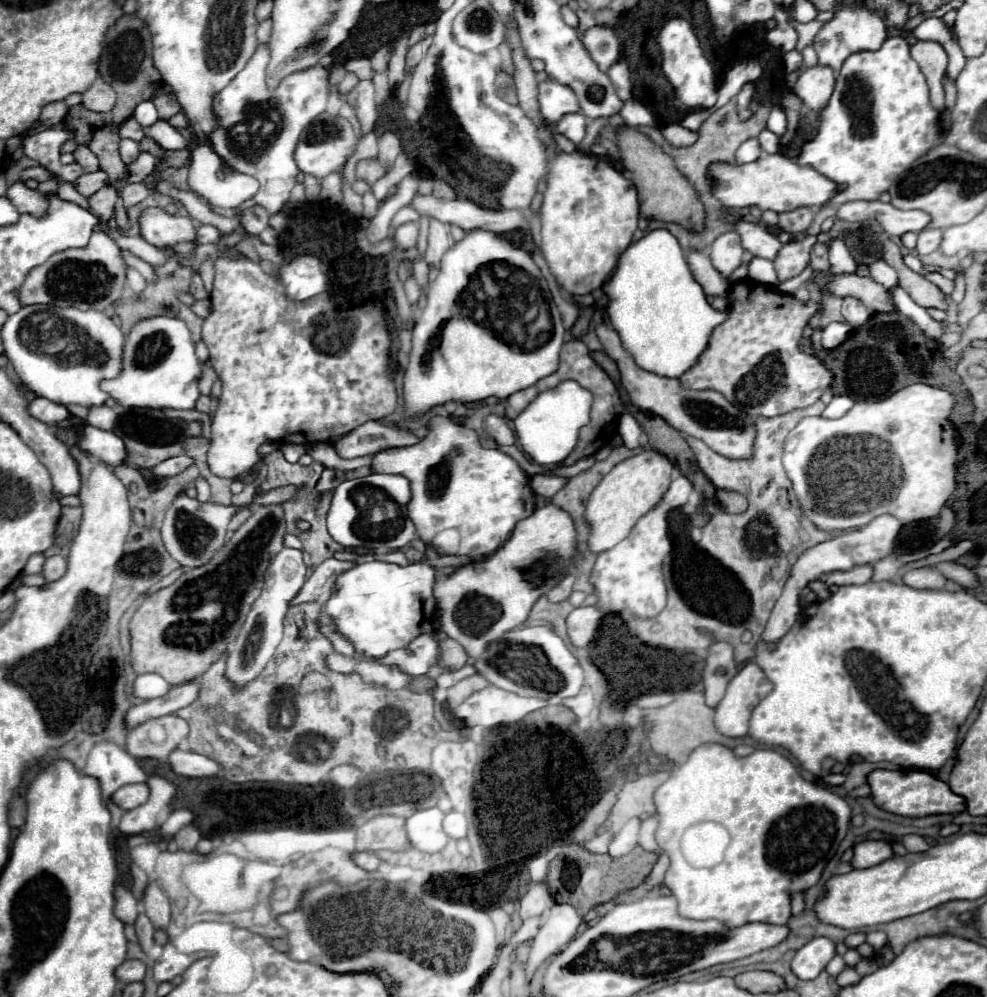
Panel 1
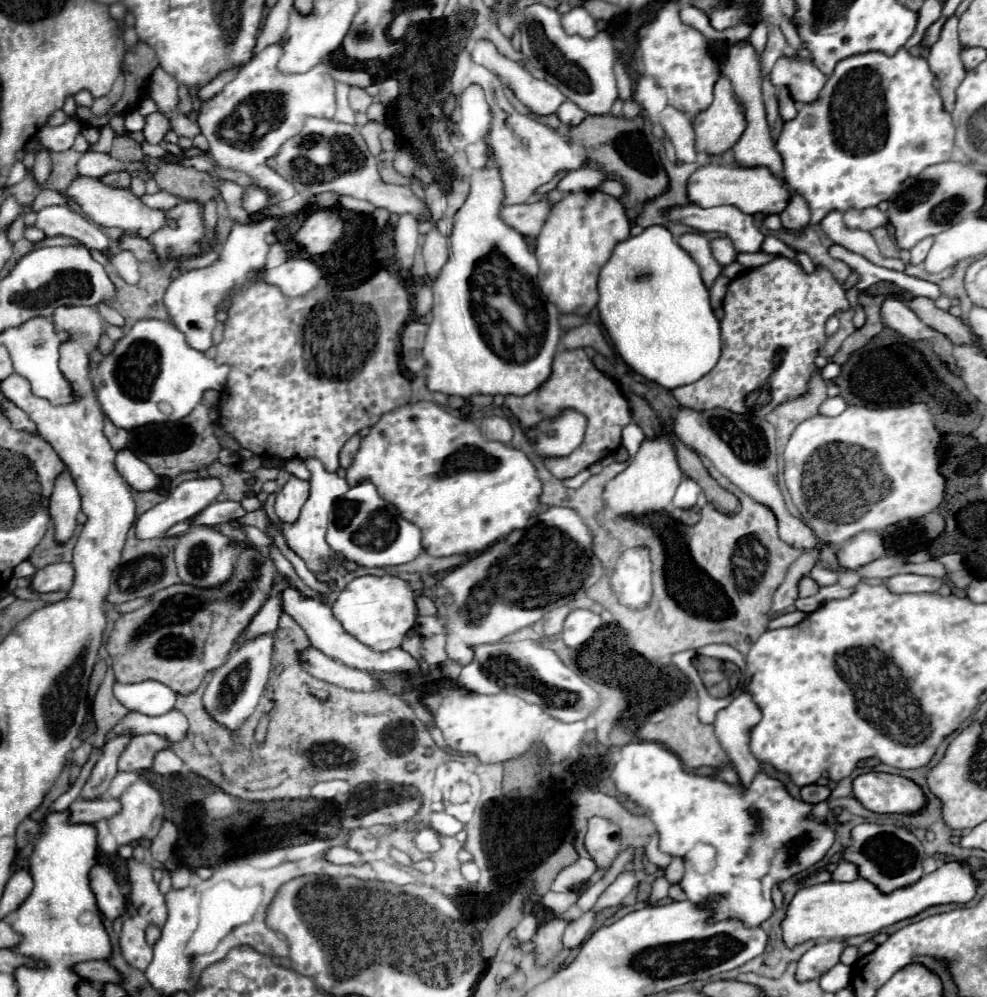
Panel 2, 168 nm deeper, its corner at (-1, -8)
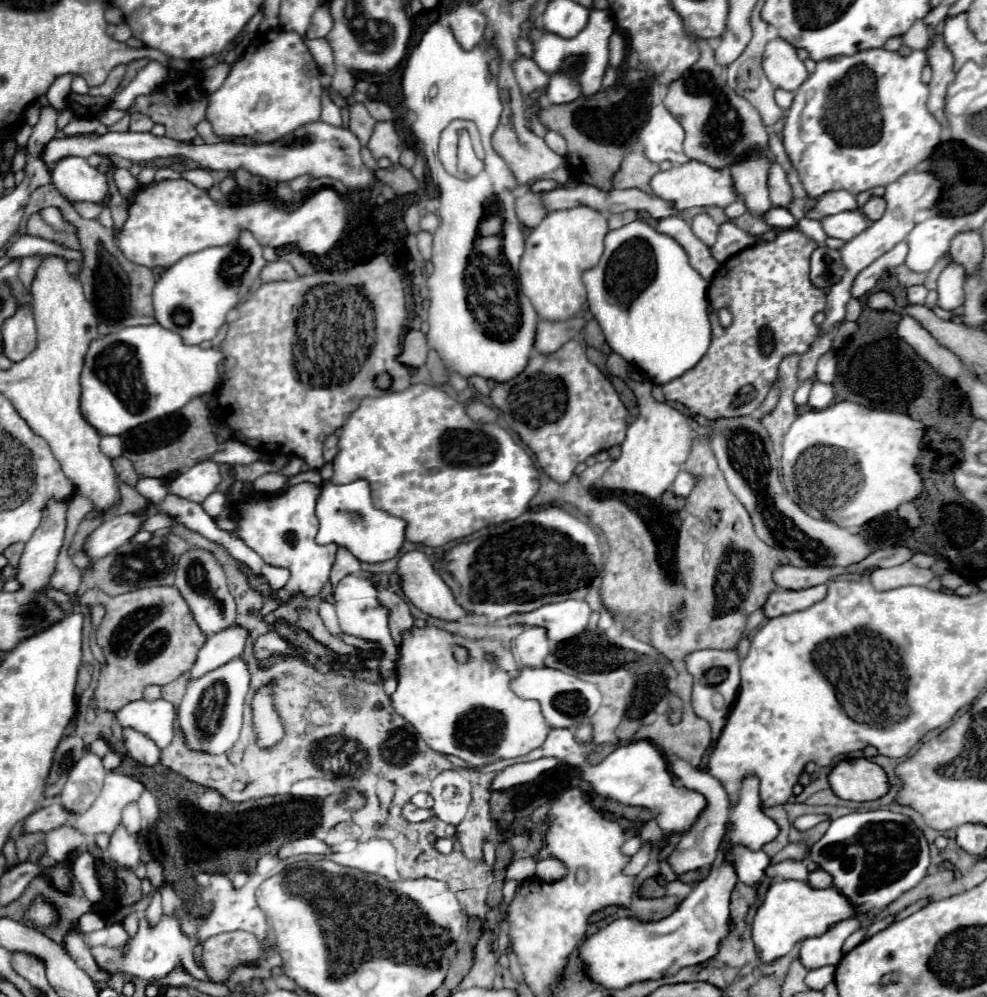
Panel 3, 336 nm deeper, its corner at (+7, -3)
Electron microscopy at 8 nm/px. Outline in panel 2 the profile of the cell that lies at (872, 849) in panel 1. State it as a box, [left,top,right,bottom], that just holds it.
[832,861,860,881]

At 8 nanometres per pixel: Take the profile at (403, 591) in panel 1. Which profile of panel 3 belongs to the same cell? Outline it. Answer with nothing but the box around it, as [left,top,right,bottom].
[334,576,394,644]

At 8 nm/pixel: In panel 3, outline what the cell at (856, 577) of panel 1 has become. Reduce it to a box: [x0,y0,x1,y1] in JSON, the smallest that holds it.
[762,586,826,618]

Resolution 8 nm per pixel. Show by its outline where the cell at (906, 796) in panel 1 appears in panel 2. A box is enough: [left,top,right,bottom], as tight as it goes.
[854,773,928,813]

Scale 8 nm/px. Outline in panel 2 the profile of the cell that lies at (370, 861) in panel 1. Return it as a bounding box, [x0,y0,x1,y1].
[326,847,364,867]

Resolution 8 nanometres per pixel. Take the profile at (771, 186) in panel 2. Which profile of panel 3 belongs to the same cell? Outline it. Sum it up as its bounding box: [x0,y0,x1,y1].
[650,160,738,212]

